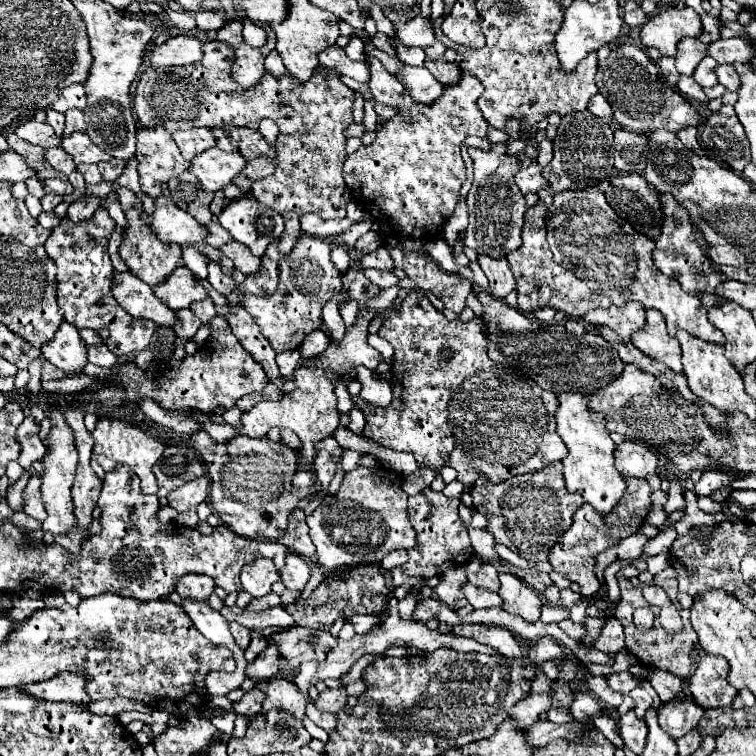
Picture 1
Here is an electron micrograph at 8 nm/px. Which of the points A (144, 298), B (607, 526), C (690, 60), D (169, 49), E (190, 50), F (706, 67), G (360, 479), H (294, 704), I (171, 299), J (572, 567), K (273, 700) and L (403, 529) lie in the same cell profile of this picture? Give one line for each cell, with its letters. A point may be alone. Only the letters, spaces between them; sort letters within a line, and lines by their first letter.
A
B J
C
D E
F
G L
H K
I

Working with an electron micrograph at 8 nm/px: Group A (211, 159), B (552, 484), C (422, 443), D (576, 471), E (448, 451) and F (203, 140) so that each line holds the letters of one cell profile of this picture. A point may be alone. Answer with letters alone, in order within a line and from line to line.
A
B
C E
D
F

